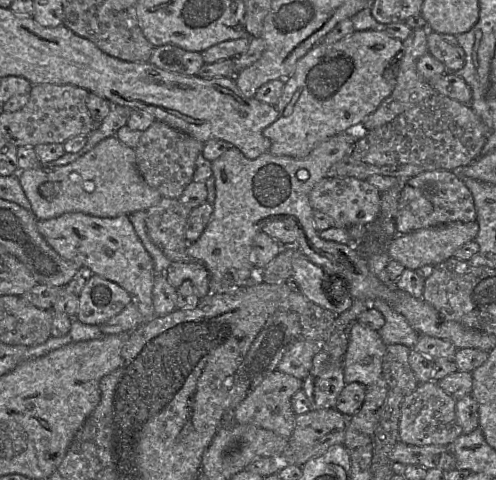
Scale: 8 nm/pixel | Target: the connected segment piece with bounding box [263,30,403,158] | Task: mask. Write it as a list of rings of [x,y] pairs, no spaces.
[[[381,30],[354,31],[330,44],[317,44],[300,58],[291,76],[284,80],[282,94],[275,107],[278,118],[263,130],[271,142],[270,154],[303,158],[320,142],[341,133],[351,132],[361,126],[364,119],[373,113],[396,85],[397,59],[403,41]]]

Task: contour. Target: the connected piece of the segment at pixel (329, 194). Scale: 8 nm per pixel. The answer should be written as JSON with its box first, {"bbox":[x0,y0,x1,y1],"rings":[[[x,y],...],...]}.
{"bbox":[309,176,381,229],"rings":[[[326,176],[314,186],[309,201],[314,210],[333,220],[333,227],[347,229],[354,225],[368,226],[375,222],[381,208],[381,192],[367,180]]]}

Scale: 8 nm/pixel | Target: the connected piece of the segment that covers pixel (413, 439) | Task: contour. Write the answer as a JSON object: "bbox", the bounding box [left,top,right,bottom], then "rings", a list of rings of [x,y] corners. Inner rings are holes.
{"bbox":[398,381,463,446],"rings":[[[436,381],[420,383],[401,403],[398,439],[415,446],[447,445],[463,434],[456,417],[456,400]]]}

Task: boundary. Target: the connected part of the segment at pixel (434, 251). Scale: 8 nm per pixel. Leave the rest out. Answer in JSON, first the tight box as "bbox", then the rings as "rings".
{"bbox":[384,222,479,270],"rings":[[[450,222],[429,228],[419,229],[407,234],[397,234],[385,245],[384,250],[392,260],[402,264],[405,268],[416,270],[426,265],[437,265],[451,257],[454,252],[467,242],[475,240],[479,231],[479,224],[472,222]]]}

